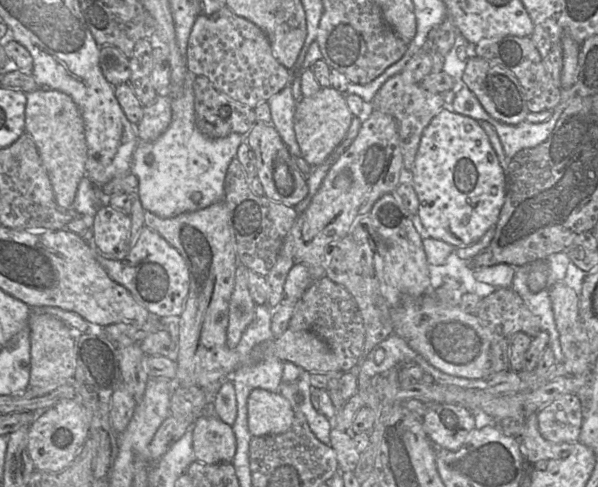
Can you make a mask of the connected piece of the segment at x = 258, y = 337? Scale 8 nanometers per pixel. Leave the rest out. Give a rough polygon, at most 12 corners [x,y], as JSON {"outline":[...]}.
{"outline":[[255,306],[254,318],[236,347],[249,354],[255,346],[275,339],[273,310]]}

